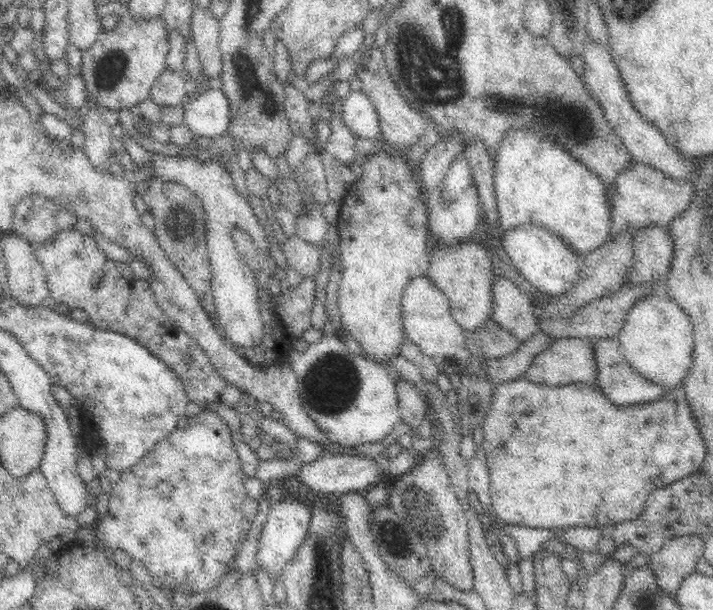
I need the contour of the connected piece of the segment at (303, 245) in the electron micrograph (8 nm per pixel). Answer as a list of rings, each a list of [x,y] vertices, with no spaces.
[[[296,233],[291,234],[277,245],[285,254],[285,258],[293,270],[298,271],[303,278],[316,278],[316,272],[320,266],[321,247],[319,245],[306,242]]]

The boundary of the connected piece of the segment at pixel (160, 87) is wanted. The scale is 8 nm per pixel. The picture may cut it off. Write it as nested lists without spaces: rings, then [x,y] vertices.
[[[166,69],[153,84],[149,99],[161,107],[179,105],[186,96],[185,81],[185,74]]]

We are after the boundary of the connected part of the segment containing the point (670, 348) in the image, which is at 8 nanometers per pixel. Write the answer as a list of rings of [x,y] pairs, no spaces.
[[[654,294],[630,310],[618,338],[622,357],[642,378],[662,387],[664,391],[683,389],[686,376],[693,368],[695,329],[690,316],[668,294]]]

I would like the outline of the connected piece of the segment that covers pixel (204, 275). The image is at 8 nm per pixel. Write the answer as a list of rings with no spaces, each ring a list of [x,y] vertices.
[[[157,177],[148,178],[138,184],[136,195],[141,196],[155,220],[156,240],[166,253],[169,261],[178,269],[185,281],[194,289],[207,316],[219,334],[223,334],[217,317],[212,292],[212,269],[206,242],[206,213],[202,199],[180,183],[162,181]]]

